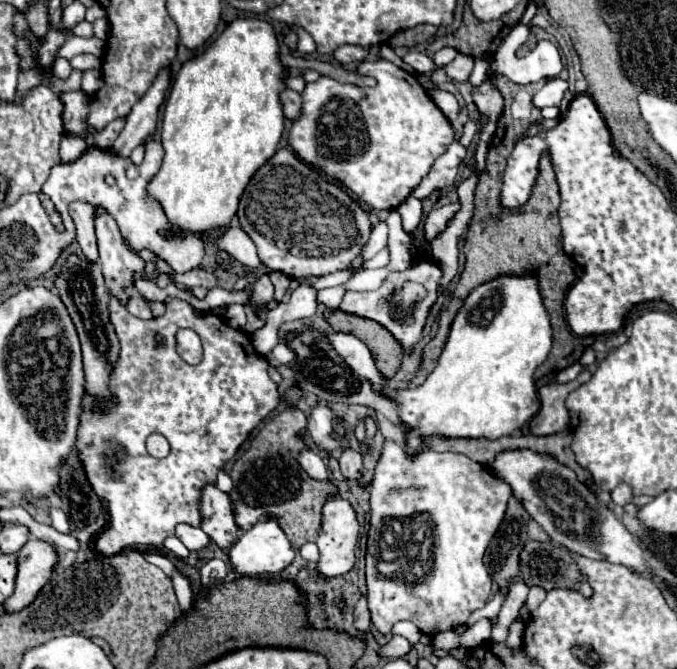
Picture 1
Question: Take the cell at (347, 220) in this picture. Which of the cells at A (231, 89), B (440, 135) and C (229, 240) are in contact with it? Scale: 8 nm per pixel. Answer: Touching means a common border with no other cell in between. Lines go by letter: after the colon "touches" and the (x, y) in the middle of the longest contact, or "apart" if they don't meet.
A: touches (252, 177)
B: touches (323, 175)
C: touches (252, 241)

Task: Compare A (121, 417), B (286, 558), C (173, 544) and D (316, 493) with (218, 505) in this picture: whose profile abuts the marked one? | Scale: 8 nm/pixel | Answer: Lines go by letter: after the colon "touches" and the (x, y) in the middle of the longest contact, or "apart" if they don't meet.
A: touches (198, 500)
B: touches (234, 542)
C: apart
D: touches (232, 512)

